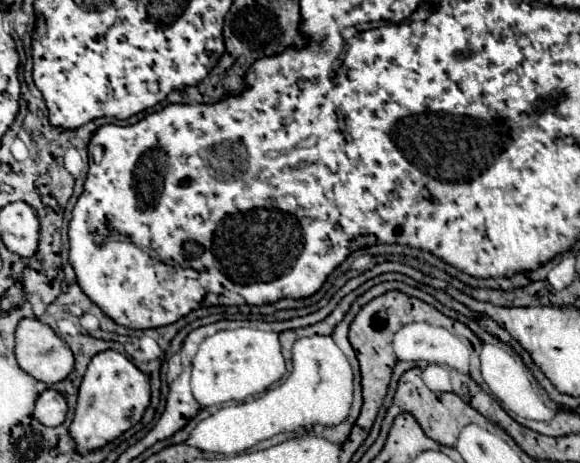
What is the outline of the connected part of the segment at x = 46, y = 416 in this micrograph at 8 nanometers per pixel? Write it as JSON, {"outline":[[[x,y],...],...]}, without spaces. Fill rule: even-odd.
{"outline":[[[45,389],[37,403],[35,403],[35,411],[33,415],[47,427],[57,427],[65,421],[67,415],[67,399],[63,393],[55,391],[55,389]]]}

